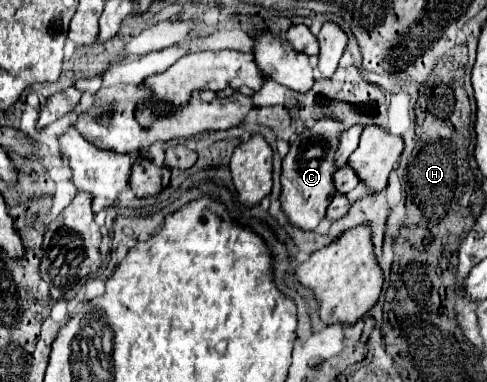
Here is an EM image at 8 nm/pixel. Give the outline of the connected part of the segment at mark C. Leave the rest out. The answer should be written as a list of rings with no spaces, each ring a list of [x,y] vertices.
[[[332,116],[316,120],[312,128],[306,128],[296,136],[296,140],[290,144],[286,158],[282,160],[282,208],[290,222],[304,230],[314,230],[320,224],[336,192],[336,188],[332,188],[332,176],[336,172],[334,154],[340,144],[340,134],[340,120]]]

